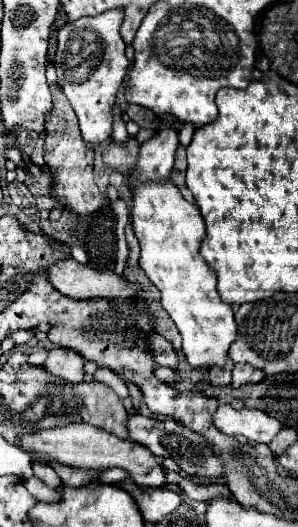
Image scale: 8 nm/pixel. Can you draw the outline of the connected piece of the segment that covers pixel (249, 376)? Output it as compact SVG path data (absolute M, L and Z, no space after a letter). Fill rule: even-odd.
M235 363L233 365L233 383L231 387L243 387L247 383L259 383L265 377L263 371L257 371L249 363Z

